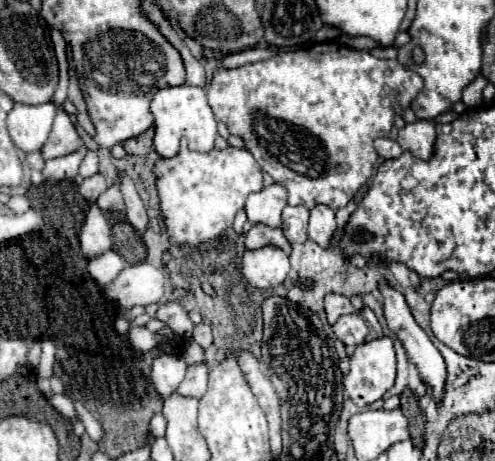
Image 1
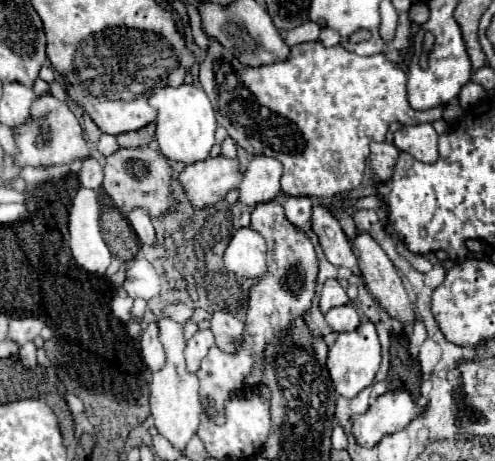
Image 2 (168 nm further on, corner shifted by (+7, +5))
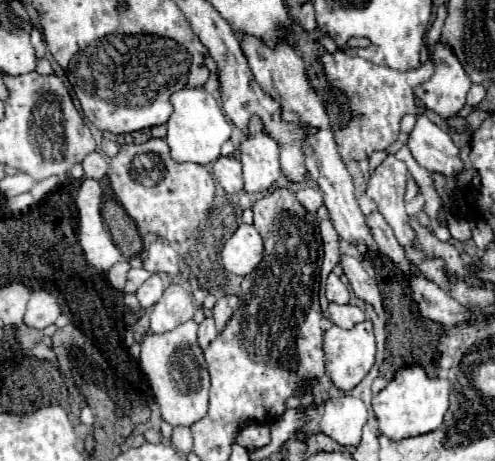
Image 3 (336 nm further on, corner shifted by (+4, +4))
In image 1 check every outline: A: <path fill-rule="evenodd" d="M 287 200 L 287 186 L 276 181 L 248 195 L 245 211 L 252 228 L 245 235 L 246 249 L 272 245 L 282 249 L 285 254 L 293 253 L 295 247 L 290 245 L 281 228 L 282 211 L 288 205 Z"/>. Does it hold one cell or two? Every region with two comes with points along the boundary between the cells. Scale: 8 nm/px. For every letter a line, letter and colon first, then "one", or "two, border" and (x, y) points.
A: two, border (252, 225), (263, 222), (267, 225), (280, 227)

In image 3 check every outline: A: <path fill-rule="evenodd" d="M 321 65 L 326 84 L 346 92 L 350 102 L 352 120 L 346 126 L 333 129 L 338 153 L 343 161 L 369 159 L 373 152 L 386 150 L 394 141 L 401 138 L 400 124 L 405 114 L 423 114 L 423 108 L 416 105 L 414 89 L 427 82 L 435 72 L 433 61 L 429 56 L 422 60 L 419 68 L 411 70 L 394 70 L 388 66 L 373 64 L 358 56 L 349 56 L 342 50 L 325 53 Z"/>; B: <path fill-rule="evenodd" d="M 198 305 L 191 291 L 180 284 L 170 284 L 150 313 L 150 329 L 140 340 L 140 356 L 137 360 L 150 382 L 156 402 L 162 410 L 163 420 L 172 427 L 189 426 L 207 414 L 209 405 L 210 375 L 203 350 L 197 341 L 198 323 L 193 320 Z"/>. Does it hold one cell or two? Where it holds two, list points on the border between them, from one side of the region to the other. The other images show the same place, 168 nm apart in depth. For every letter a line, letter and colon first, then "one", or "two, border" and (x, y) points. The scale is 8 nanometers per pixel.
A: one
B: two, border (192, 319), (183, 321), (161, 333), (149, 331)

